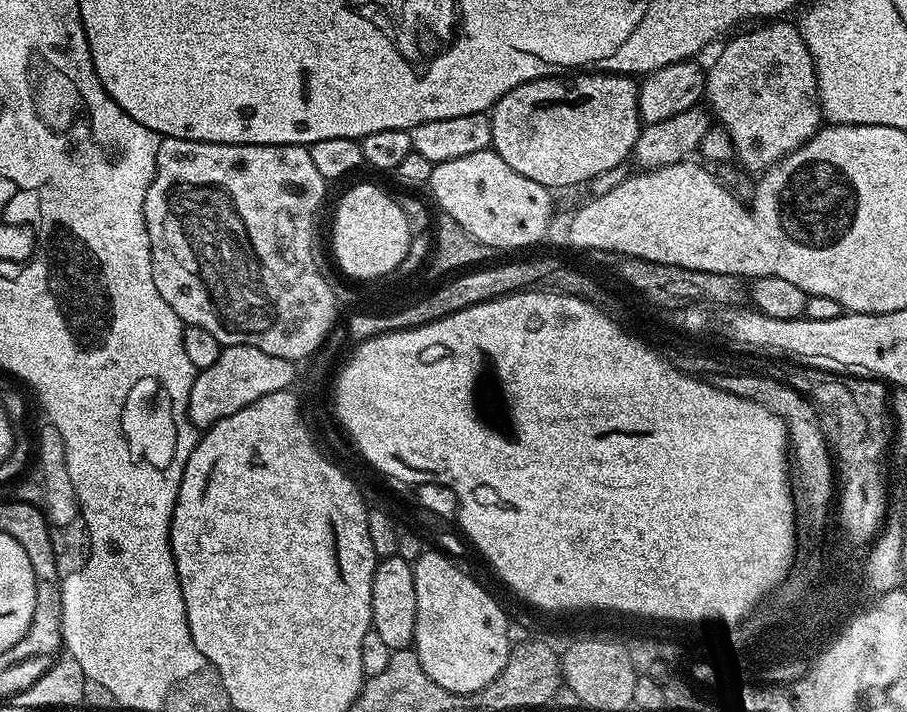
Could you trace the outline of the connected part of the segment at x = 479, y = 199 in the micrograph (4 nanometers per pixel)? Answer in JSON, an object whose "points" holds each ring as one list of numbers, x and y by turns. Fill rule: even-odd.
{"points":[[492,148,432,165,427,191,432,192,439,211,450,214,466,234,493,250,528,248,538,243,552,224,550,189,518,174]]}

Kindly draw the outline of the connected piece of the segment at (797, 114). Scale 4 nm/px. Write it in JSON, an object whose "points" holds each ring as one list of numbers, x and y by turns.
{"points":[[777,18,753,27,753,32,733,35,706,72,703,99,715,123,727,130,734,156,755,174,798,150,822,127,814,62,799,27,788,22]]}

